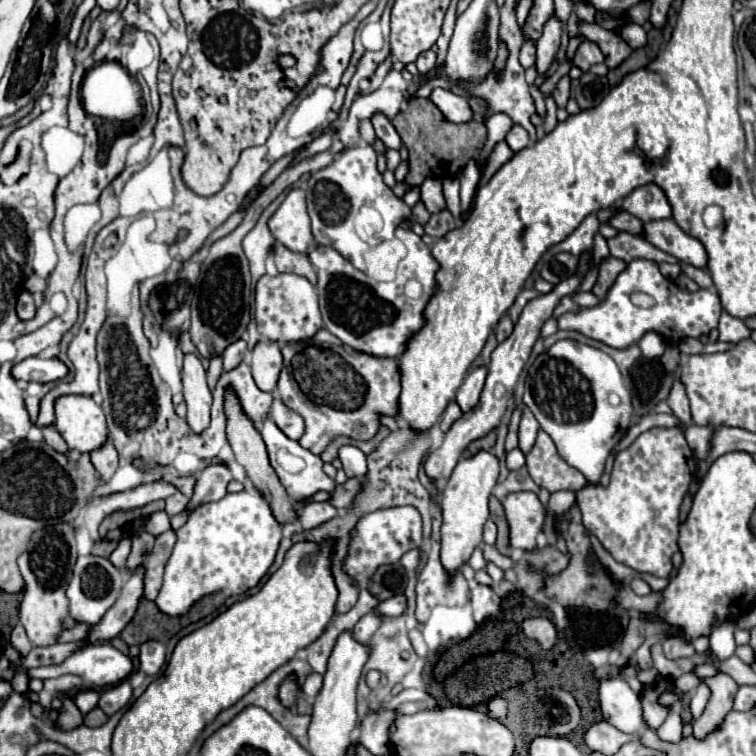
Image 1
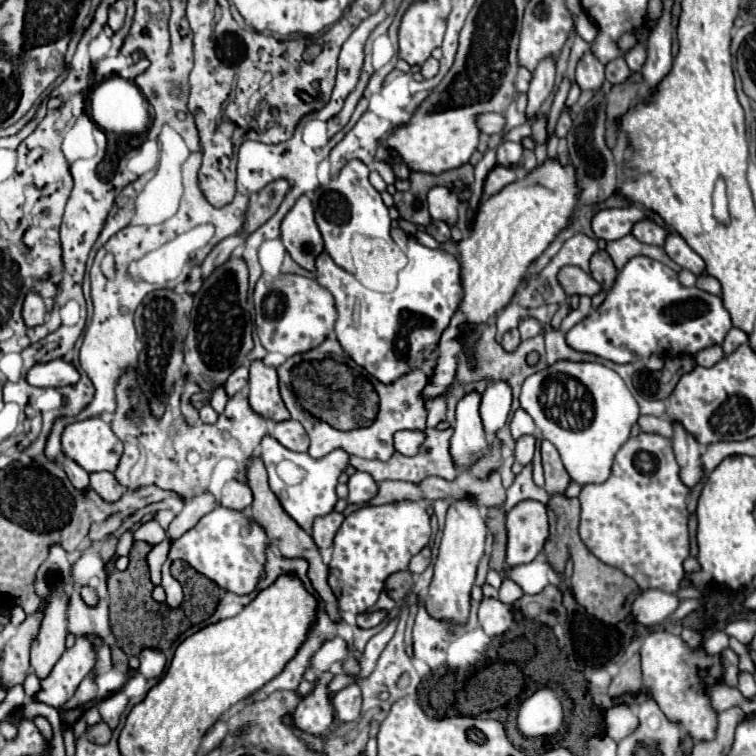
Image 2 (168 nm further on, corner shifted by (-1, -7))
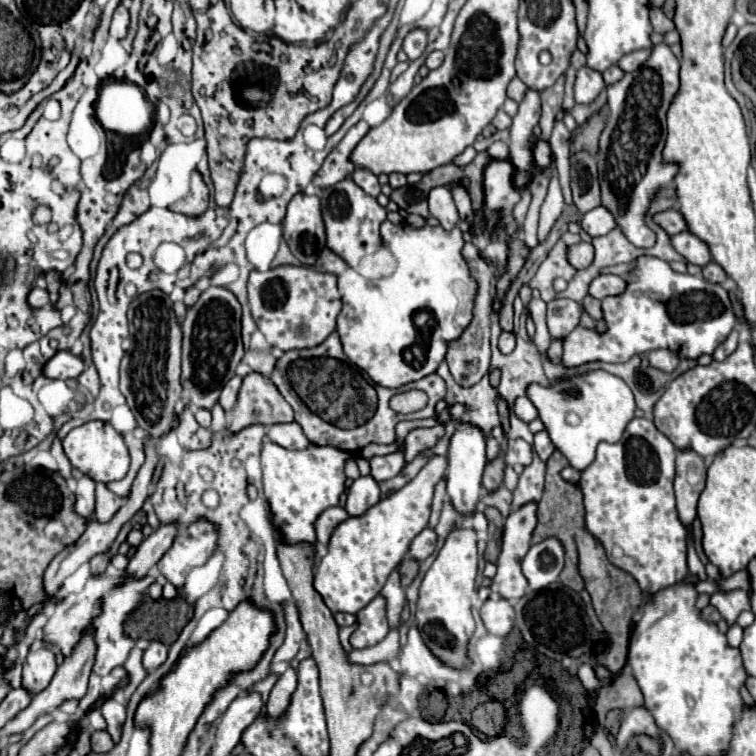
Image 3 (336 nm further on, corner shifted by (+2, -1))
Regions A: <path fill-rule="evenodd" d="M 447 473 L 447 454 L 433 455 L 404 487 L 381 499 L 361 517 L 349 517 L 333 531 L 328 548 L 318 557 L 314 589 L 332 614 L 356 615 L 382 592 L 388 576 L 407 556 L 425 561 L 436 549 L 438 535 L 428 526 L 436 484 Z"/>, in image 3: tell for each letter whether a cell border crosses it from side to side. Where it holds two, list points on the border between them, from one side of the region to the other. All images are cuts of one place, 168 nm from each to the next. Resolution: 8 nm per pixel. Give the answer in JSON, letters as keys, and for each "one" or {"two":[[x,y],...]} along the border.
{"A":{"two":[[427,526],[411,541],[407,555]]}}

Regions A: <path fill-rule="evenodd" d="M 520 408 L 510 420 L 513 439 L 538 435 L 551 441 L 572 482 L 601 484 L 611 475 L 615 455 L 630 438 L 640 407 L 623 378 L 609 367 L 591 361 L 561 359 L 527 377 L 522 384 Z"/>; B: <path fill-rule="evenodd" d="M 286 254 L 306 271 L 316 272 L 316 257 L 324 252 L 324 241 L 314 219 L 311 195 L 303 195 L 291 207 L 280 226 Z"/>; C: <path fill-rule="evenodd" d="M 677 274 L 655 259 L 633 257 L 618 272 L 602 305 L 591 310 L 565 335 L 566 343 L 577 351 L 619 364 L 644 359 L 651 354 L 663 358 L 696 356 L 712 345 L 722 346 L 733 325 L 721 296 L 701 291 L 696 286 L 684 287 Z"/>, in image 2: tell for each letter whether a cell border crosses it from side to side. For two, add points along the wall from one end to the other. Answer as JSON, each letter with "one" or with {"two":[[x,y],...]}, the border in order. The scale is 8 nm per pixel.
{"A":{"two":[[520,408],[530,416],[537,434]]},"B":"one","C":"one"}

